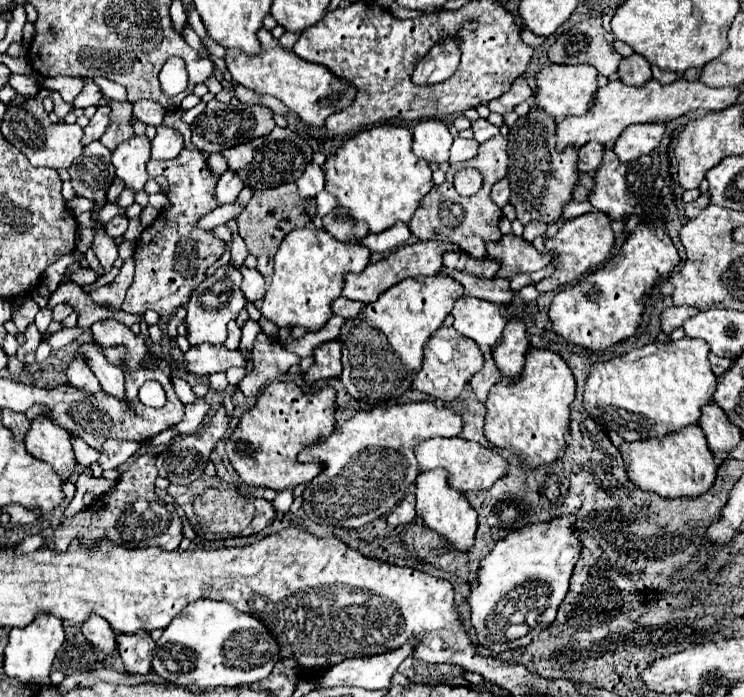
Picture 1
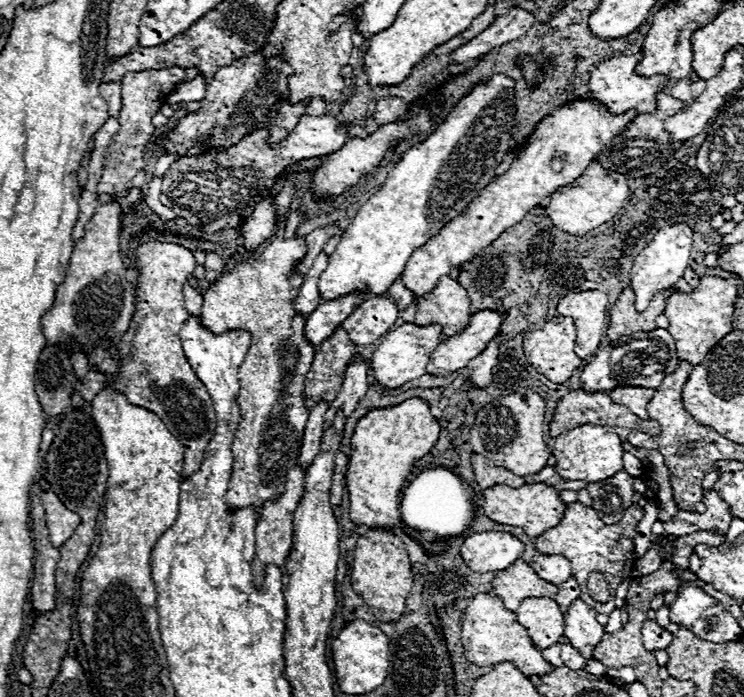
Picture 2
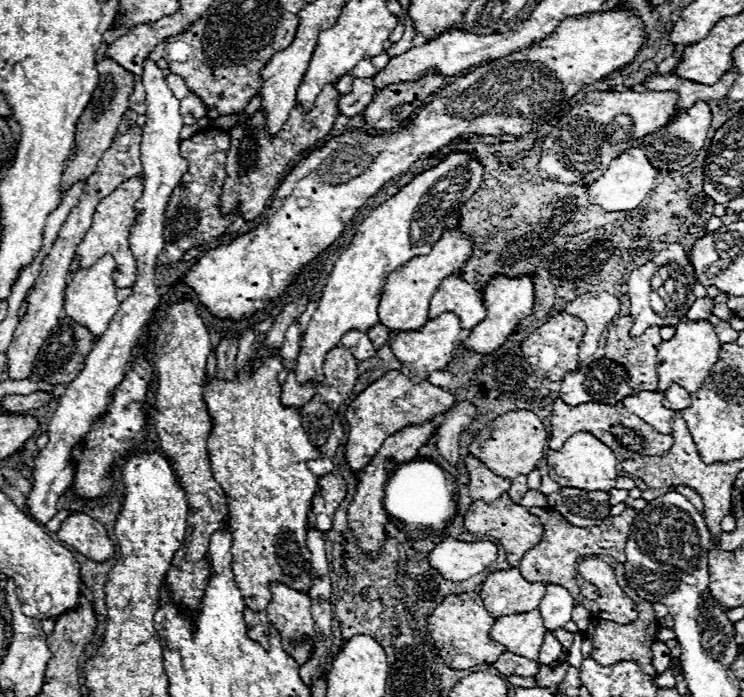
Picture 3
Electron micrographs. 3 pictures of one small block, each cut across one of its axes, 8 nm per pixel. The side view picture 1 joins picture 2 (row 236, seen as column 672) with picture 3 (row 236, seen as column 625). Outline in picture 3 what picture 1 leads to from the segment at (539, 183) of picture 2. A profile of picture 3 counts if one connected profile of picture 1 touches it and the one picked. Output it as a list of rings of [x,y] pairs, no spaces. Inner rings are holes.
[[[456,228],[444,232],[444,236],[432,246],[430,254],[408,260],[408,264],[400,266],[396,272],[388,276],[384,284],[384,292],[380,296],[378,322],[390,330],[416,330],[424,326],[430,320],[428,306],[432,294],[446,276],[460,272],[460,268],[464,266],[470,254],[472,254],[472,242],[466,240]]]

